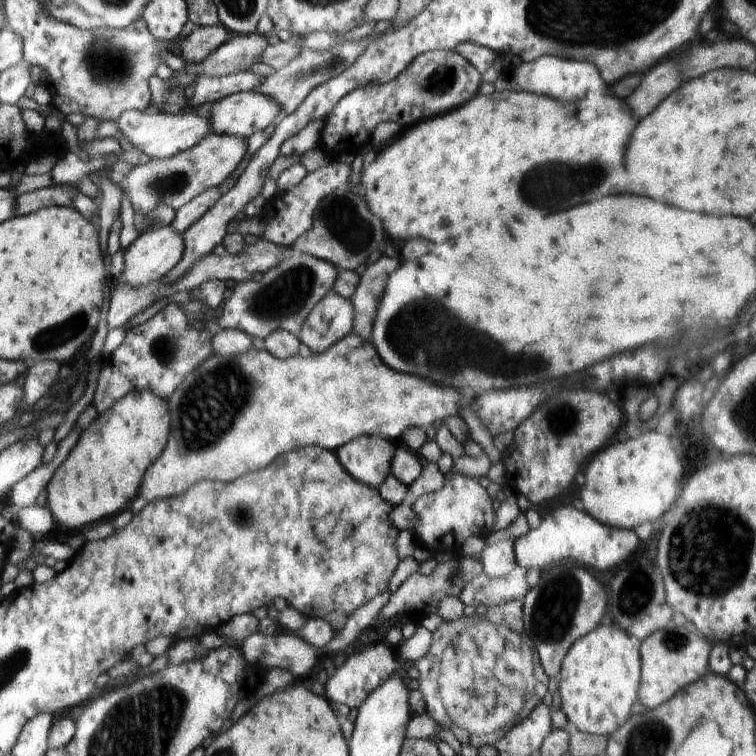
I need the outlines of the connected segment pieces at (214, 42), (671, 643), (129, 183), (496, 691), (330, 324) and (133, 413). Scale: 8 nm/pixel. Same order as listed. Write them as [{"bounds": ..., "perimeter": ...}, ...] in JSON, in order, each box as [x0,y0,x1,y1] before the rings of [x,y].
[{"bounds":[185,24,230,62],"perimeter":[[[222,24],[195,26],[186,36],[185,52],[195,62],[206,60],[214,50],[218,50],[230,37],[229,30]]]},{"bounds":[638,621,712,708],"perimeter":[[[673,621],[668,622],[664,628],[653,632],[639,642],[642,654],[642,678],[638,689],[638,698],[646,708],[656,708],[670,700],[678,690],[696,682],[708,672],[708,655],[712,642],[704,635],[689,632],[684,626],[677,626]]]},{"bounds":[120,133,248,214],"perimeter":[[[209,133],[199,144],[170,158],[153,159],[146,164],[138,164],[125,176],[120,184],[122,196],[126,195],[134,212],[152,214],[156,206],[168,206],[178,210],[192,198],[212,187],[220,187],[222,182],[238,168],[248,150],[247,139],[237,136],[218,136]]]},{"bounds":[410,600,549,748],"perimeter":[[[518,600],[489,606],[482,618],[462,616],[452,622],[443,620],[431,634],[430,652],[415,662],[418,679],[410,685],[418,688],[424,696],[425,713],[442,728],[450,728],[461,744],[470,743],[476,748],[494,745],[517,724],[515,721],[520,711],[524,720],[547,694],[549,677],[544,672],[532,638],[524,630],[523,603]]]},{"bounds":[297,288,353,354],"perimeter":[[[332,288],[310,310],[297,338],[312,352],[322,354],[332,344],[352,333],[353,316],[352,301],[342,298],[342,295],[334,292]]]},{"bounds":[46,390,171,533],"perimeter":[[[150,390],[132,391],[125,394],[110,410],[99,414],[85,430],[81,431],[78,442],[72,447],[68,458],[54,471],[46,485],[46,498],[52,516],[59,529],[78,533],[78,528],[88,527],[98,520],[118,514],[128,508],[140,490],[142,476],[146,469],[162,454],[170,434],[171,411],[167,400],[152,394]]]}]

